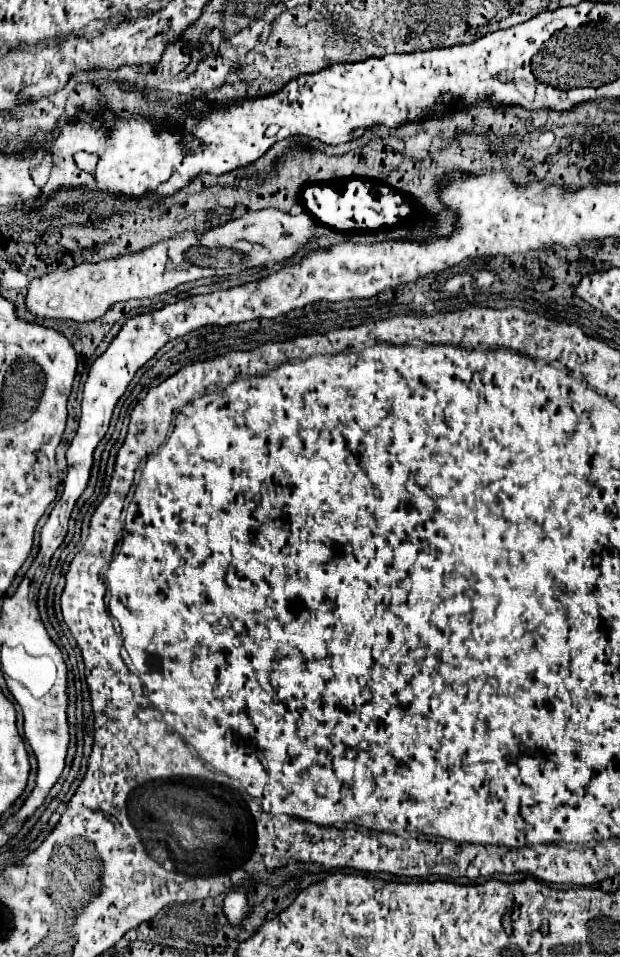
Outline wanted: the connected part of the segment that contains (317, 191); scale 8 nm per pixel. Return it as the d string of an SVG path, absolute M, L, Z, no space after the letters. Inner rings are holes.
M325 183L312 184L303 189L301 202L313 218L322 225L326 225L324 222L352 222L352 190L366 192L366 186L345 186L343 191L337 191L326 186Z

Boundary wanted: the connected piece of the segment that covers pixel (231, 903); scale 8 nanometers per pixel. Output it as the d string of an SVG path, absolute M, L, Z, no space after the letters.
M242 890L228 892L228 896L224 900L224 912L232 924L242 922L242 918L246 918L250 912L250 906L246 904L246 892L242 892Z

